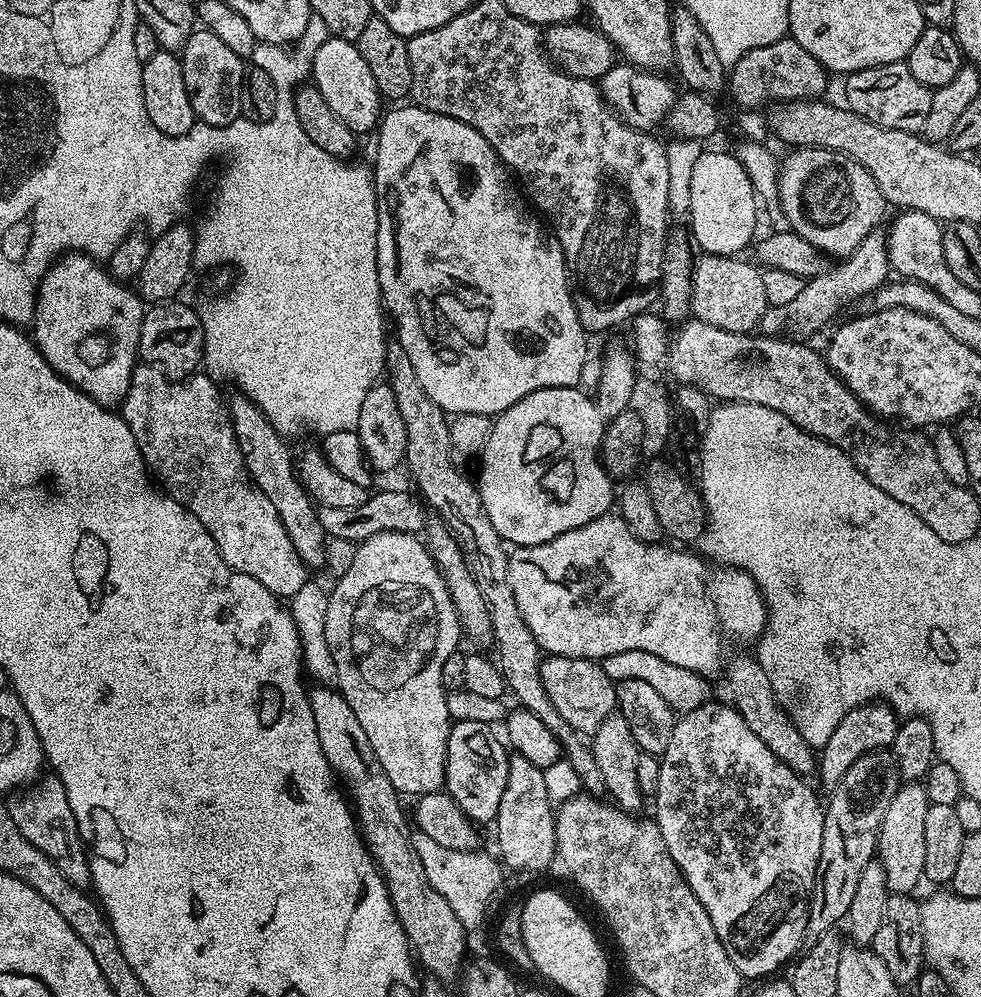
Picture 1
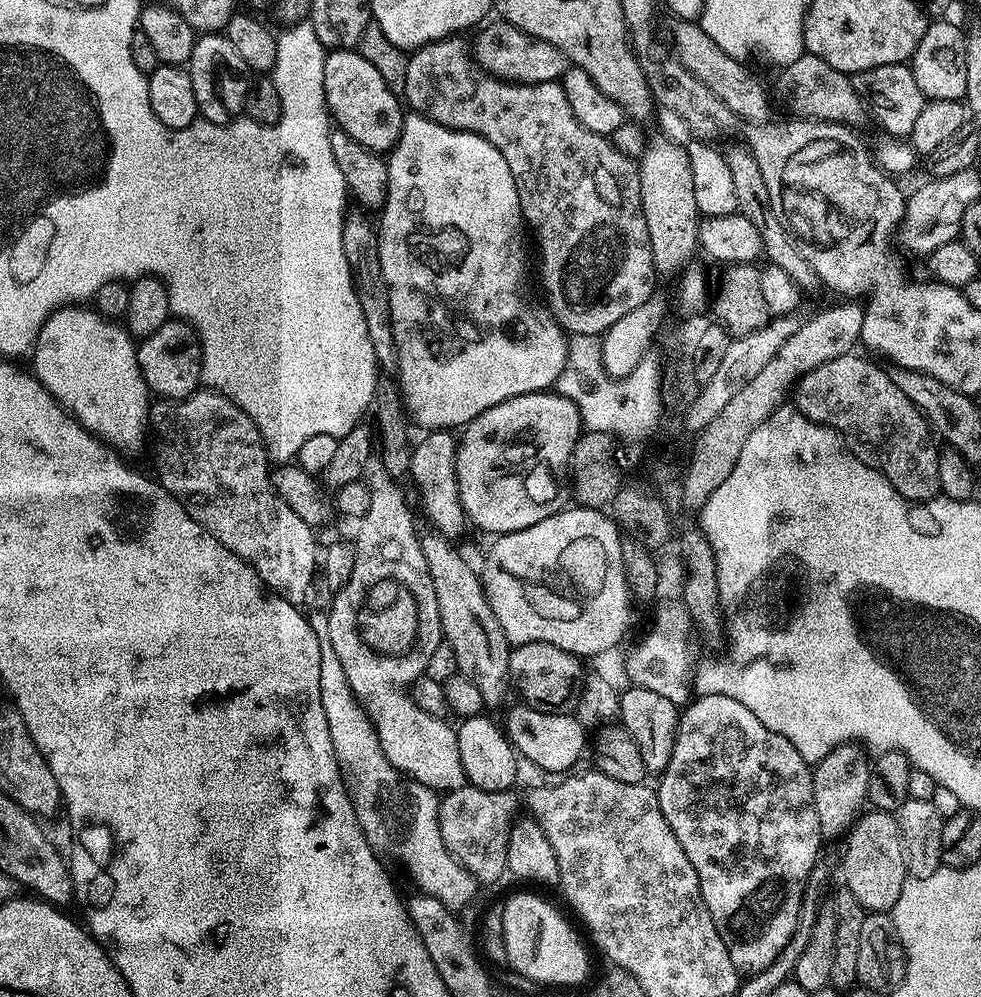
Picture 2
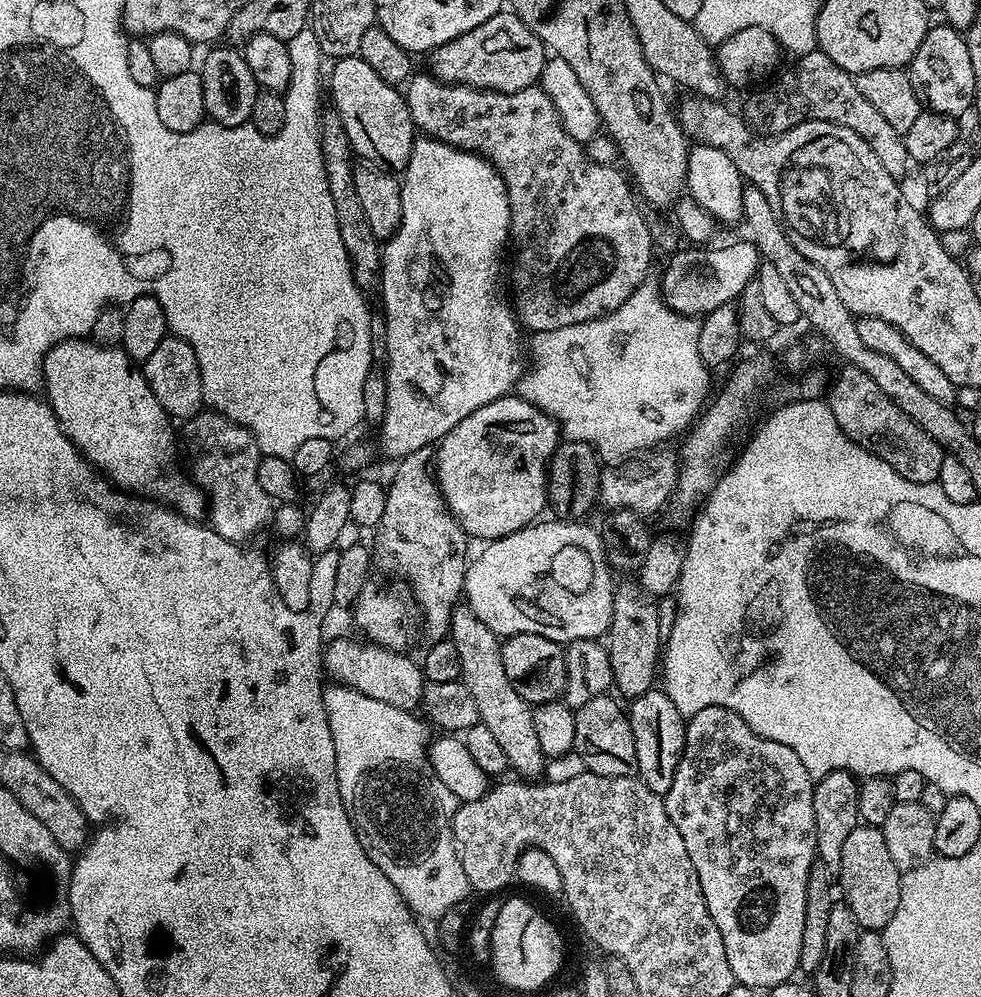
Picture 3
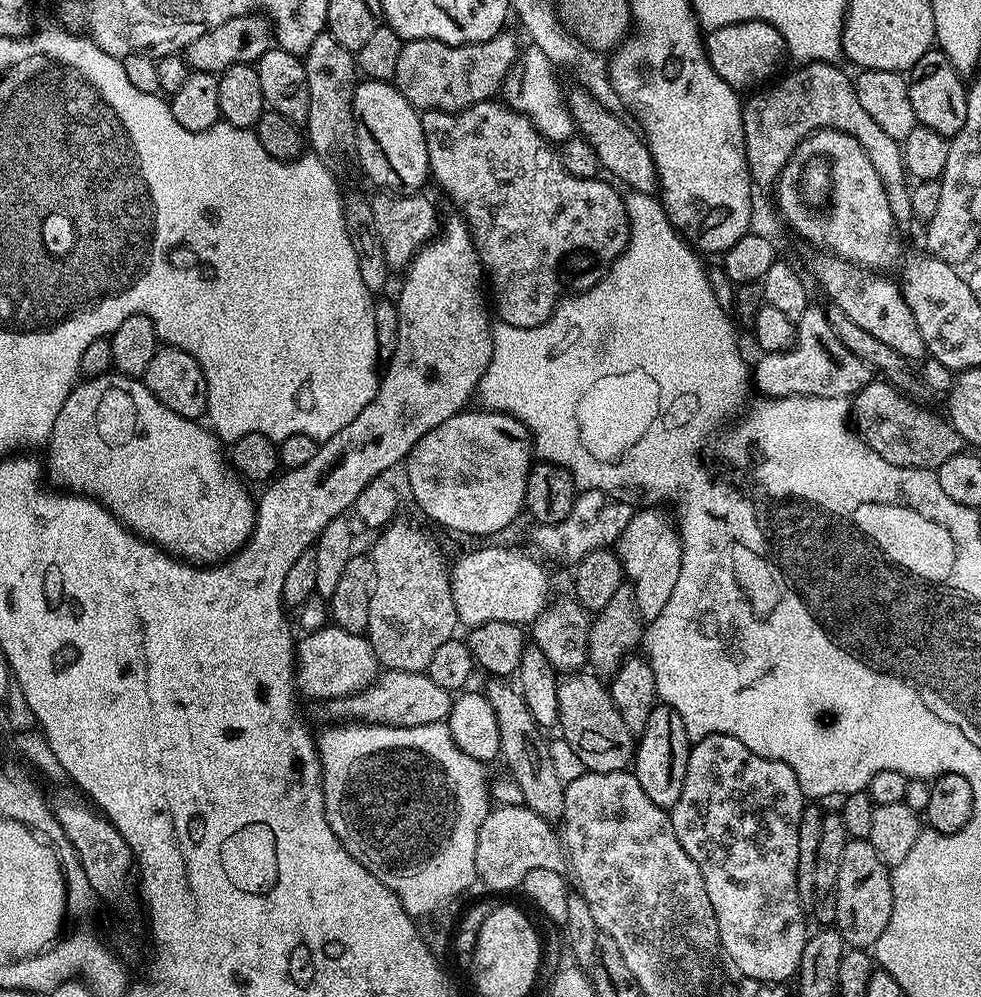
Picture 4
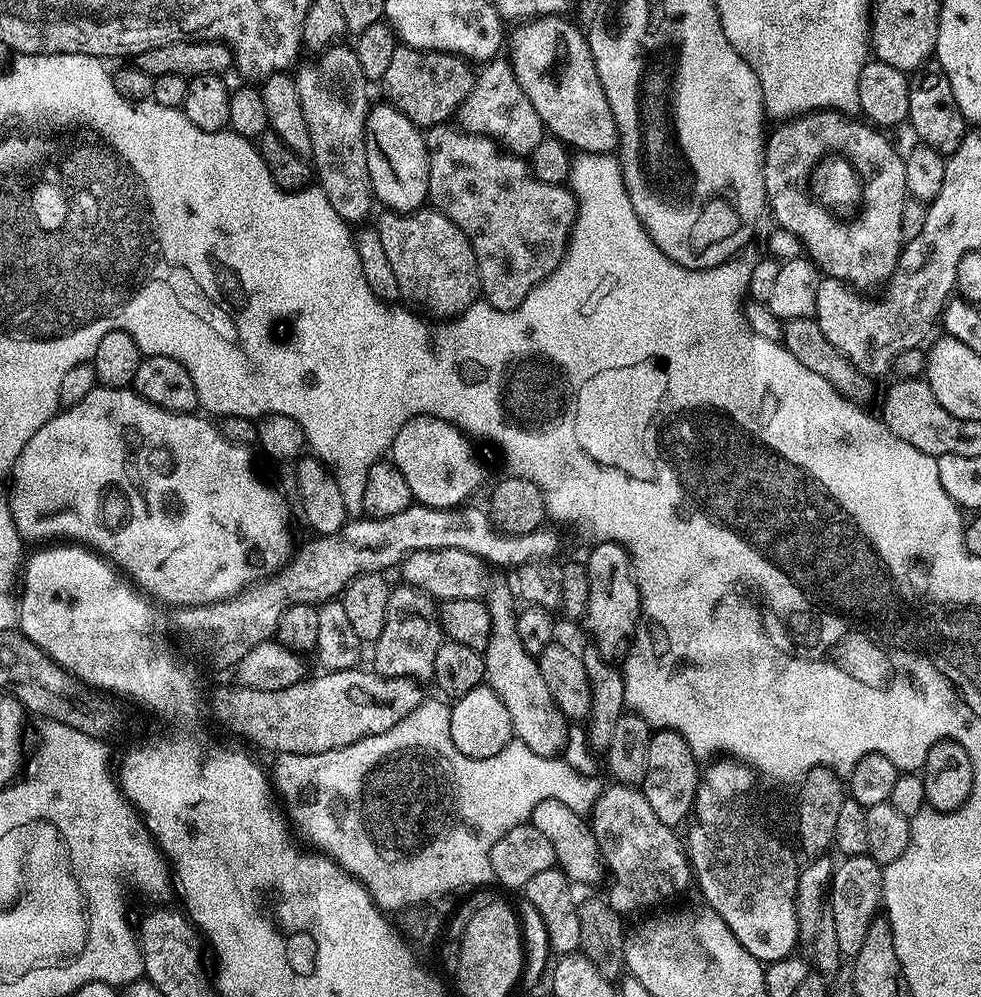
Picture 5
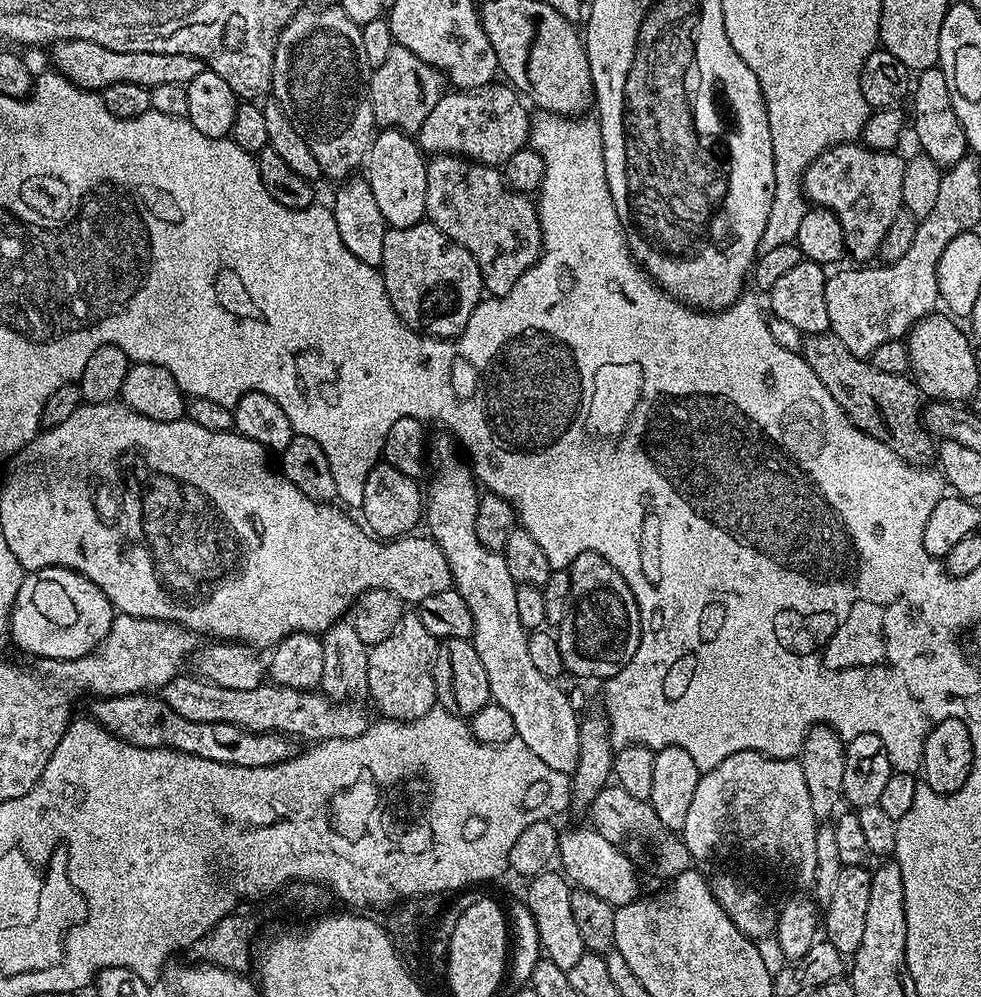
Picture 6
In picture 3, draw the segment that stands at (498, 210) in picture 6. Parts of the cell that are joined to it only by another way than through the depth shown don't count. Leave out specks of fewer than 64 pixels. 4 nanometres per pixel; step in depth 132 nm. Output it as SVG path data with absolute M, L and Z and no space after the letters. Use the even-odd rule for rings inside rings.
M431 74L423 75L413 75L406 85L406 99L413 124L425 137L460 148L464 152L475 152L477 156L489 160L504 180L504 185L508 191L510 214L512 215L510 240L514 248L516 244L516 285L511 285L510 300L514 305L514 315L517 321L527 331L529 328L529 333L535 334L550 330L562 330L562 326L581 324L587 320L605 316L606 313L613 312L618 306L622 306L622 302L626 302L626 298L630 298L630 294L634 294L636 287L645 283L647 276L644 275L647 274L648 267L652 264L652 252L654 253L651 230L647 226L645 213L640 213L640 208L636 205L638 196L629 177L619 167L599 164L589 158L585 145L579 144L577 140L570 138L570 134L566 134L564 123L560 121L556 107L553 106L550 98L539 86L517 92L495 92L489 88L471 88L468 84L443 84L441 80L436 79Z

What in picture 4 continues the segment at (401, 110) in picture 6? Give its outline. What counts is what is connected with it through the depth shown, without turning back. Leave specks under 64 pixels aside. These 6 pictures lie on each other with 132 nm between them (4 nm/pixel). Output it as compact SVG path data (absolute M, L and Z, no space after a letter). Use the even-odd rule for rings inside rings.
M511 31L499 32L481 44L447 44L437 40L406 40L402 54L398 54L398 70L394 81L398 91L404 95L421 113L425 112L461 112L463 108L474 106L483 100L493 99L503 89L508 71L515 66L522 51L519 44L510 34Z

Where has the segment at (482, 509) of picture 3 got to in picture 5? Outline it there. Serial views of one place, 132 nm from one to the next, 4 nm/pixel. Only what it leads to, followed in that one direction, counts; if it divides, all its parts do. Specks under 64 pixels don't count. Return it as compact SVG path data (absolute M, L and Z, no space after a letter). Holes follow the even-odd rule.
M415 416L407 420L398 430L390 449L390 463L406 478L406 486L410 486L415 503L424 504L428 508L459 508L467 505L468 500L484 484L484 468L476 457L473 441L458 426L433 416Z

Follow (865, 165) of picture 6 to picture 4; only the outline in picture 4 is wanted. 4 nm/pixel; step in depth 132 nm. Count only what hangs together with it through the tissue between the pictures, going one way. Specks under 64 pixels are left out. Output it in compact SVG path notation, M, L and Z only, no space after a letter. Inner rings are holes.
M814 60L796 66L789 76L781 75L771 86L757 91L743 105L744 109L744 149L748 173L752 175L757 189L771 189L780 172L788 165L789 158L807 136L821 132L823 128L833 128L850 134L866 150L866 154L886 186L890 198L890 210L897 225L913 223L910 206L910 177L904 168L904 149L901 141L890 138L890 134L870 118L870 113L858 102L856 86L851 75L840 69L841 65L827 60ZM816 254L812 260L812 272L816 275L821 288L832 299L831 303L840 308L842 314L850 318L850 322L862 326L866 334L874 334L878 342L886 342L890 350L902 354L910 362L925 359L926 349L922 330L918 330L918 322L914 322L914 314L900 290L899 283L893 277L891 280L888 274L862 268L859 264L853 264L850 260L842 260L831 254Z

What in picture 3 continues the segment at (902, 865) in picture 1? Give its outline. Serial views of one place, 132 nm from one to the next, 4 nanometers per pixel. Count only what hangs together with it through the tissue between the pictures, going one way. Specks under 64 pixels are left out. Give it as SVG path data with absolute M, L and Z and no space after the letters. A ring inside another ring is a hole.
M860 824L842 845L842 862L838 869L838 888L844 891L843 903L847 904L854 918L864 930L882 930L894 918L900 901L902 873L890 859L886 838L880 828Z

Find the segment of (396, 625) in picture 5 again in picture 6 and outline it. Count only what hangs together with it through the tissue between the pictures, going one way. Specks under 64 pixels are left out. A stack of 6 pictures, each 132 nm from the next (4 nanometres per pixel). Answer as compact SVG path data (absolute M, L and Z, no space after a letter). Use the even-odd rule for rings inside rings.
M406 614L394 626L394 634L368 649L369 678L367 695L372 695L381 717L390 720L417 720L437 707L432 659L436 657L437 639L422 626L419 615Z

